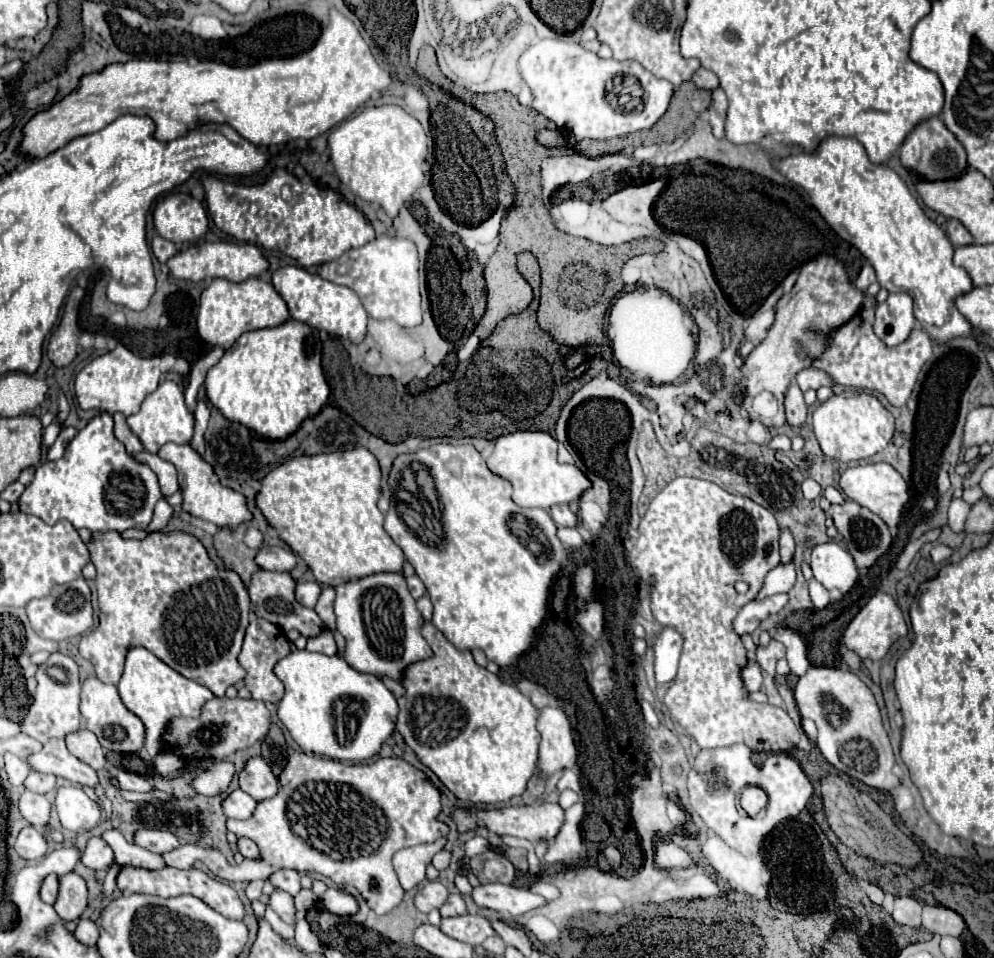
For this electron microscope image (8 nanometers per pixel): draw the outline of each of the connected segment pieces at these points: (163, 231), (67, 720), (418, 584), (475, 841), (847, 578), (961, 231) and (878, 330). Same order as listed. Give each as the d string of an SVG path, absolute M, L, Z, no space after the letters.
M186 193L162 197L152 211L152 221L158 235L172 243L192 243L208 229L204 207Z
M60 651L52 653L46 663L42 663L36 671L36 693L34 703L28 709L28 715L20 721L20 729L38 739L40 743L46 743L52 737L66 737L72 731L80 729L80 675L78 665L70 655L64 655Z
M416 575L406 577L406 583L408 583L408 589L410 589L410 593L412 593L412 597L414 597L414 599L418 599L418 597L422 597L422 595L426 593L424 583L422 583L422 581L420 581Z
M472 837L472 839L468 839L466 841L466 855L468 857L474 857L474 855L478 855L478 853L486 853L490 849L490 843L488 843L488 839L484 839L484 837Z
M834 541L820 543L812 549L810 567L816 581L830 591L836 589L840 593L848 593L858 577L858 567L852 555Z
M948 219L948 237L950 237L950 241L952 241L954 247L970 245L972 243L970 231L958 219Z
M890 293L888 299L876 309L874 333L888 347L894 347L908 339L914 323L916 319L912 311L912 297L908 293Z

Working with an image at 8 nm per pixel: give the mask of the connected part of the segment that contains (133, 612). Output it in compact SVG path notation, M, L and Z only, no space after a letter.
M80 529L78 531L82 541L88 545L88 551L90 551L90 559L96 567L96 587L98 587L98 607L100 607L100 625L92 631L92 633L86 633L82 635L80 639L80 655L84 659L88 659L92 665L94 665L94 671L96 671L96 677L104 683L112 683L116 685L120 675L122 675L122 667L124 667L124 657L126 657L126 651L130 647L146 647L148 651L152 651L158 659L162 659L166 665L170 665L174 671L178 671L180 675L184 675L186 679L192 679L204 687L208 687L216 697L224 697L226 689L230 685L234 685L236 681L244 679L246 671L240 667L240 663L236 661L238 653L240 653L240 647L242 647L242 639L244 639L244 631L248 627L248 615L250 615L250 597L248 597L248 591L244 587L244 583L240 581L240 577L234 573L234 571L218 571L216 565L210 561L206 549L202 547L202 543L198 539L194 539L192 535L188 533L150 533L144 541L136 541L136 539L124 539L122 533L118 531L106 531L106 533L90 533L86 529Z

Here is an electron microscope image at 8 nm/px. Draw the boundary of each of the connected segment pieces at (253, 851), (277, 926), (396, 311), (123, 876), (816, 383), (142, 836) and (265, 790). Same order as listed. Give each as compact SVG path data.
M238 839L238 849L246 859L258 859L260 857L260 849L250 839Z
M268 907L268 911L266 911L266 915L264 915L266 919L268 919L268 923L272 925L272 929L280 935L280 937L288 937L290 939L290 935L292 935L292 927L290 925L286 925L270 907Z
M380 235L364 247L346 251L338 261L324 263L320 277L350 287L374 319L394 319L402 327L416 327L422 321L418 291L418 255L410 239Z
M122 867L120 875L118 875L118 889L122 891L122 895L130 895L130 893L150 893L150 895L158 895L158 897L178 897L178 895L194 895L198 899L202 899L206 905L210 905L214 911L222 913L228 919L242 919L244 917L244 909L242 903L236 895L236 891L226 885L220 883L212 877L208 877L204 871L200 869L176 869L176 867L162 867L158 871L152 869L136 869L136 867Z
M814 367L802 369L796 375L796 383L798 383L798 387L800 387L802 393L806 393L808 389L818 389L822 385L832 385L830 379L828 379L828 375L824 371L820 371L820 369L814 369Z
M140 829L134 833L134 843L152 851L152 853L166 853L176 849L180 843L176 839L176 835L172 835L170 831L160 831L160 829Z
M250 757L238 775L240 789L252 795L256 801L268 799L278 791L278 779L274 777L270 765L262 757Z

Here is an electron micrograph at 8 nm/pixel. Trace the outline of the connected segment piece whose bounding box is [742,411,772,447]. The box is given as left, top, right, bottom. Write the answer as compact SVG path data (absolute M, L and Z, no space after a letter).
M743 411L742 415L746 415L746 419L750 421L750 425L748 425L748 429L746 429L746 437L748 437L748 441L746 441L746 443L754 443L754 445L766 445L766 447L768 447L768 443L772 439L769 429L759 421L750 420L747 414L743 413Z

